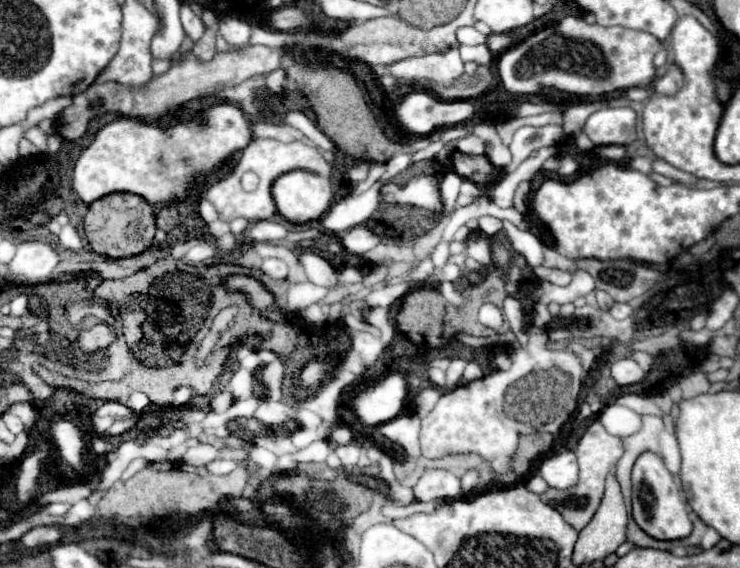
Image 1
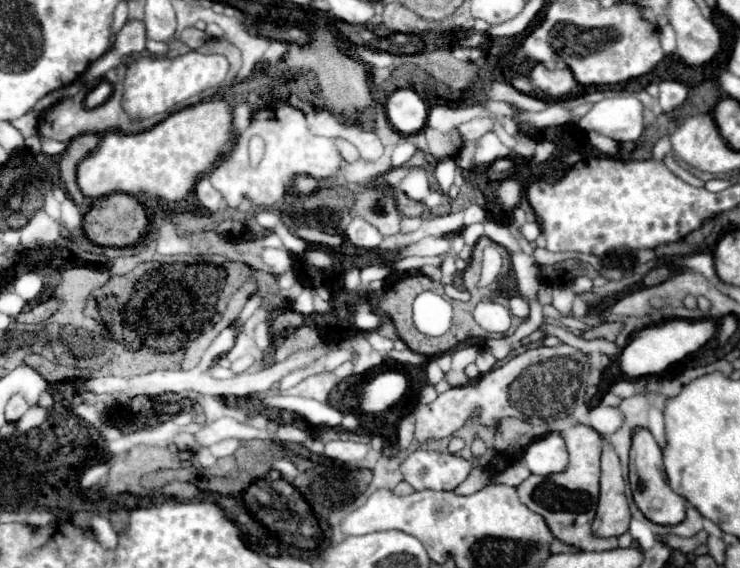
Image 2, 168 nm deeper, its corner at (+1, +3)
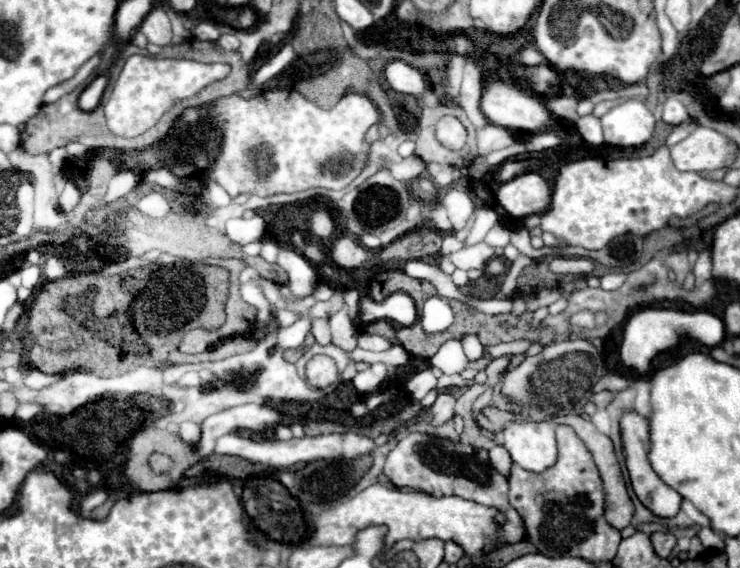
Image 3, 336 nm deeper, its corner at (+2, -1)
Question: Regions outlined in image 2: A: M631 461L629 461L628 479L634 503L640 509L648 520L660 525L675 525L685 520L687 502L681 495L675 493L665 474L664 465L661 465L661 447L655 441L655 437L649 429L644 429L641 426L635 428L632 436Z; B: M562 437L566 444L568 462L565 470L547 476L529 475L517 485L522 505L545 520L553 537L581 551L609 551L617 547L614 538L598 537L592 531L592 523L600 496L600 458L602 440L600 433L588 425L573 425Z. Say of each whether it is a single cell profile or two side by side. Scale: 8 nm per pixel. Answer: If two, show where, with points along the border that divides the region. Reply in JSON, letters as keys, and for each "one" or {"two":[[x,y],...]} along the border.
{"A":"one","B":"one"}

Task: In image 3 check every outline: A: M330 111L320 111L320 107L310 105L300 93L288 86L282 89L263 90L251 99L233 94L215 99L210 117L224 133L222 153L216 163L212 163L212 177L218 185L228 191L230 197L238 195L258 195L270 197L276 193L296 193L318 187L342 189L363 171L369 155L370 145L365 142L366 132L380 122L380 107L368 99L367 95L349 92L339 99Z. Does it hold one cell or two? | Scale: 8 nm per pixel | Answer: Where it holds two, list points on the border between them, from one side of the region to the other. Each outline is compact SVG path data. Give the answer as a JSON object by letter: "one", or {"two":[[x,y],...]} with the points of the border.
{"A":"one"}

